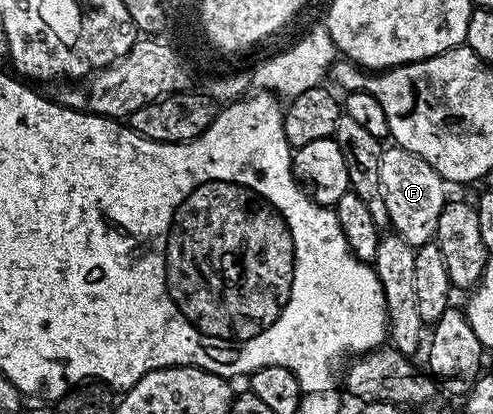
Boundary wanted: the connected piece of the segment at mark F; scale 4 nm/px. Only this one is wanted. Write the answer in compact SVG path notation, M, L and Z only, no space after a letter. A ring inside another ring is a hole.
M404 145L382 149L379 160L379 180L383 184L383 200L387 204L389 226L414 248L437 237L439 212L443 212L447 195L446 179L418 151ZM402 146L402 147L401 147ZM404 148L406 150L404 150Z

